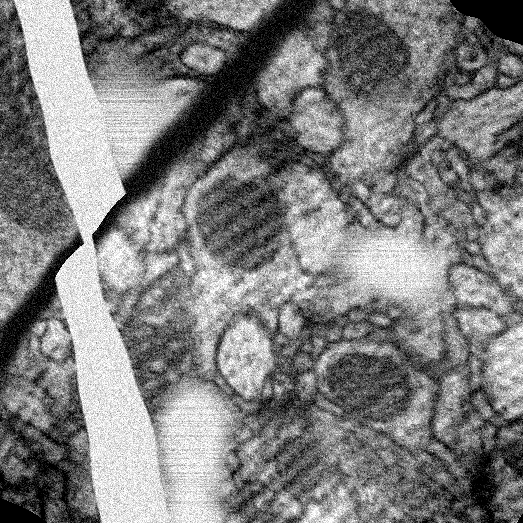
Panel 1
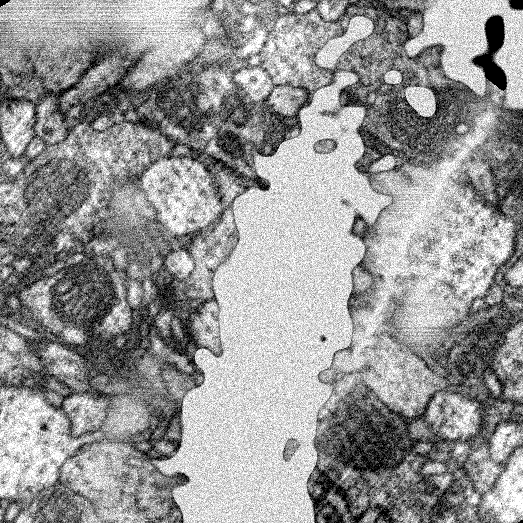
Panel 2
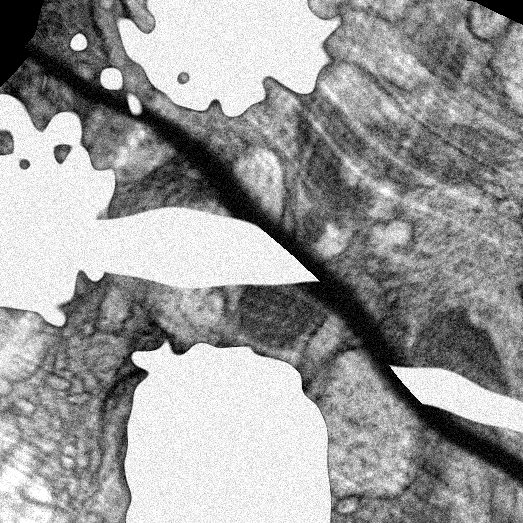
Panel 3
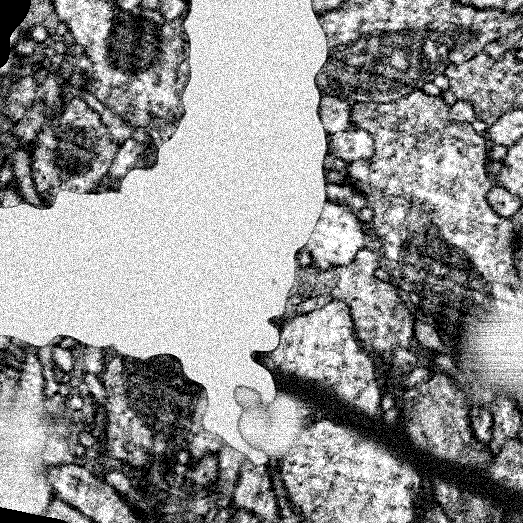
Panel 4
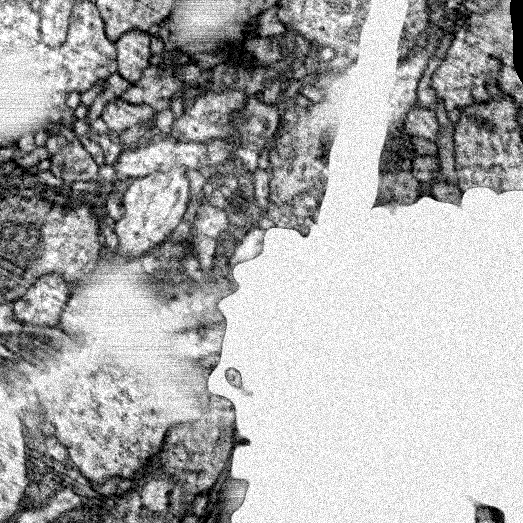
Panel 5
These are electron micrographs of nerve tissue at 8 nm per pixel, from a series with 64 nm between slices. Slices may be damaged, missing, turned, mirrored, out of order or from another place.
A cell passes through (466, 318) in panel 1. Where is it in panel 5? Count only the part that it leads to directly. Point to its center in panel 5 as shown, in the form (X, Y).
(133, 50)

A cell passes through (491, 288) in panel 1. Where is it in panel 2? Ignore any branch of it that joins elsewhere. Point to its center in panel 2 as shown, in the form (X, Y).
(127, 415)

